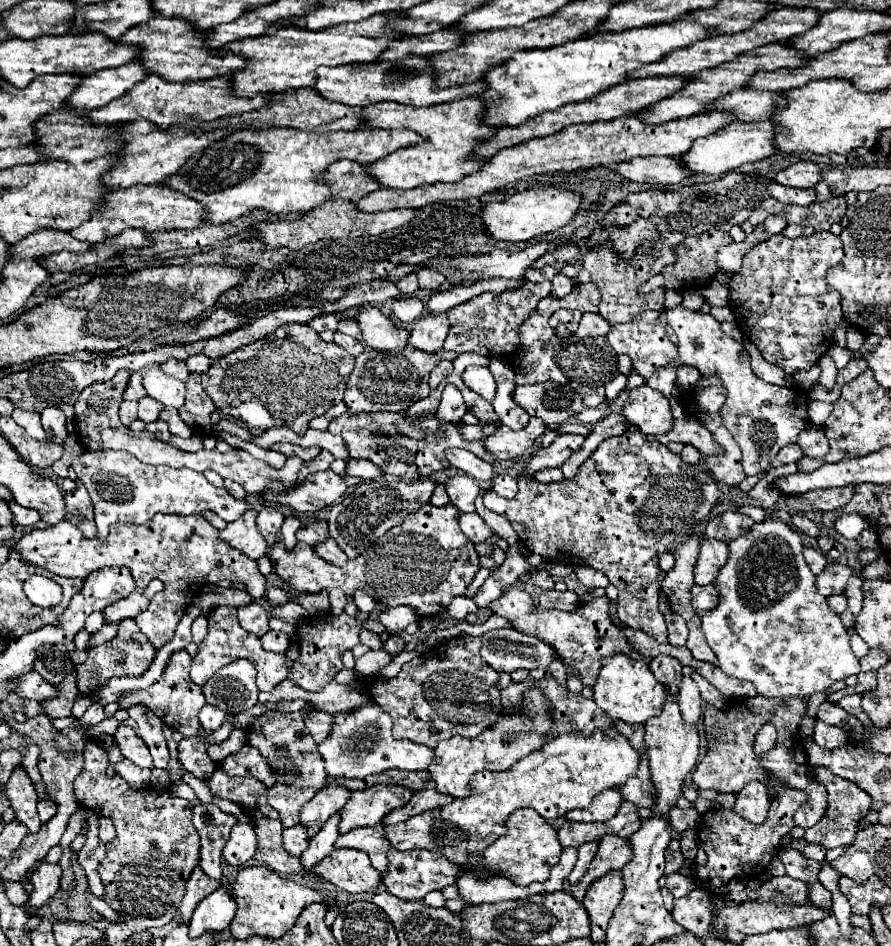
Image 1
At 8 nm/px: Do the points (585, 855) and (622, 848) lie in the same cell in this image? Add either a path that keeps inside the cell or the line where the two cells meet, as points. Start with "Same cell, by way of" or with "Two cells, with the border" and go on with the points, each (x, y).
Two cells, with the border (572, 886), (579, 884), (581, 877), (584, 877), (584, 874), (588, 871), (596, 855), (597, 841)

